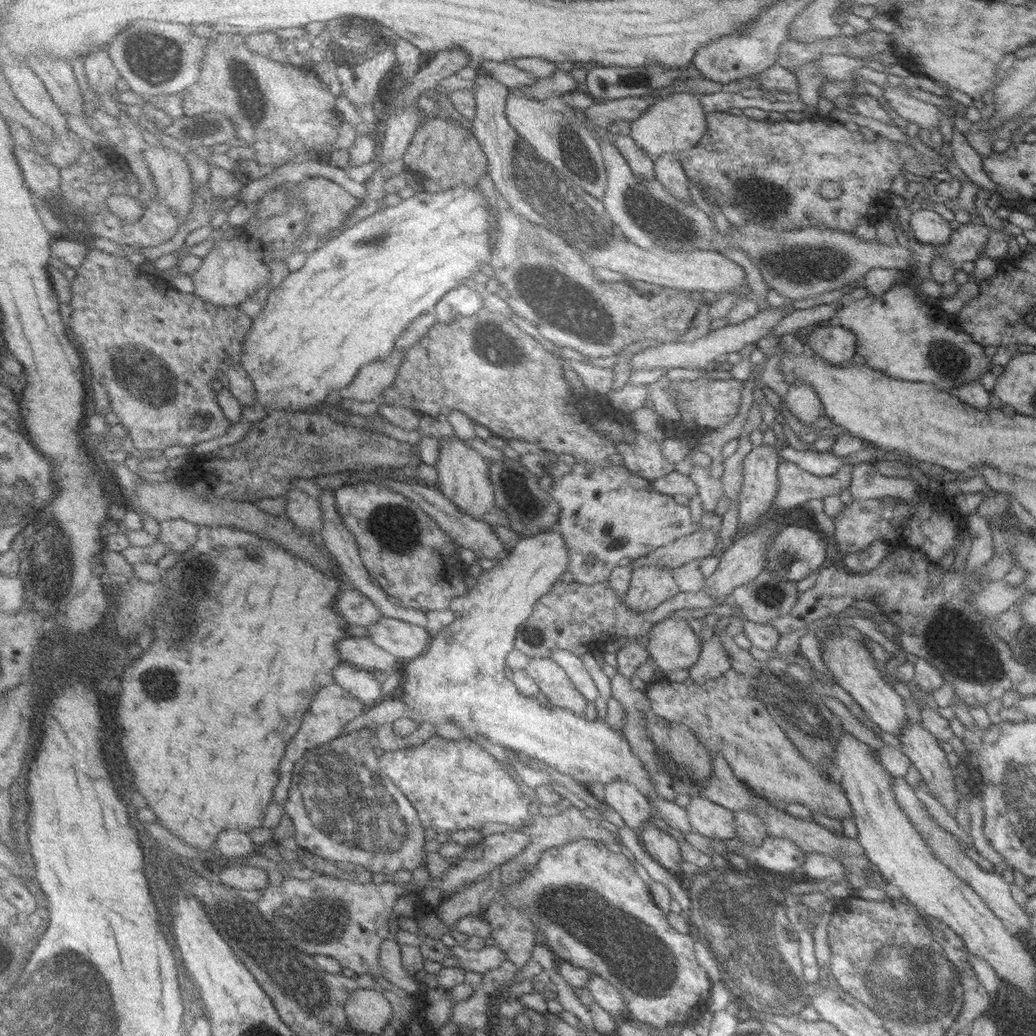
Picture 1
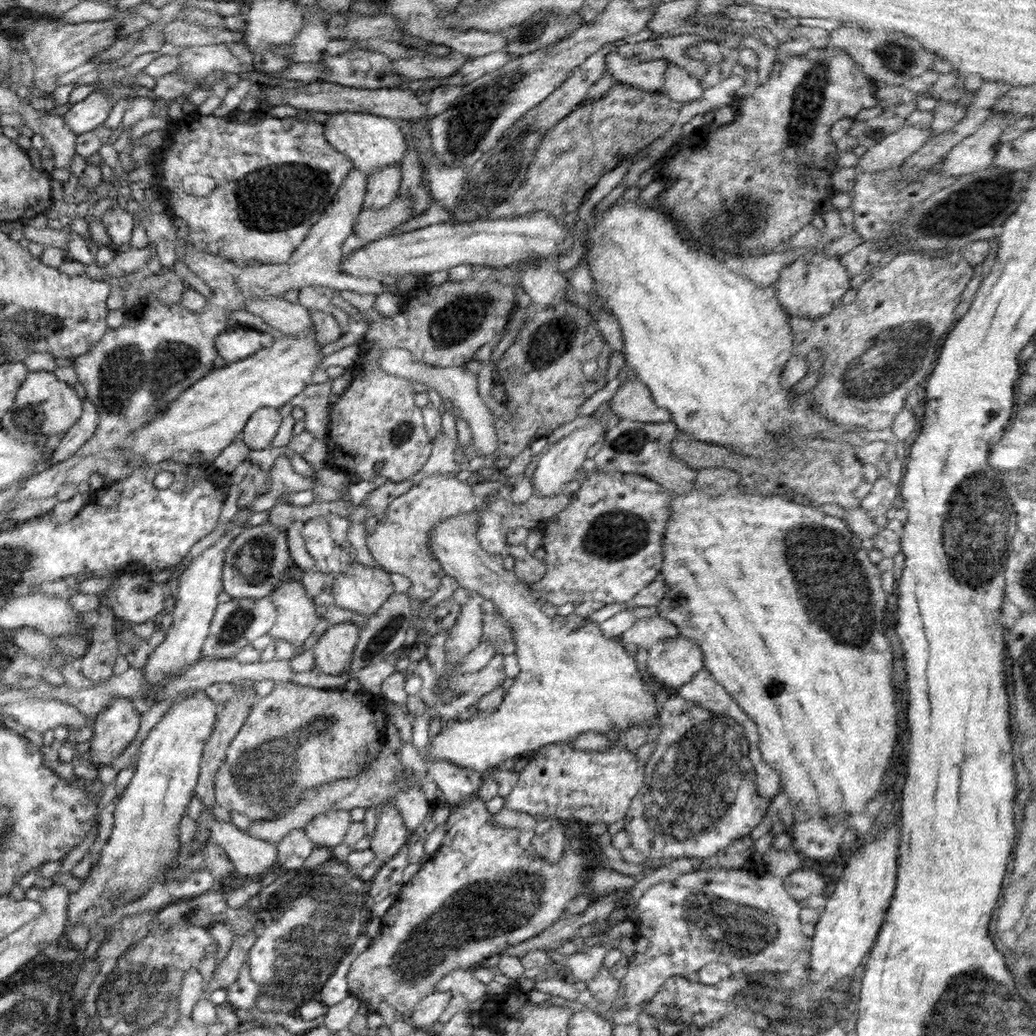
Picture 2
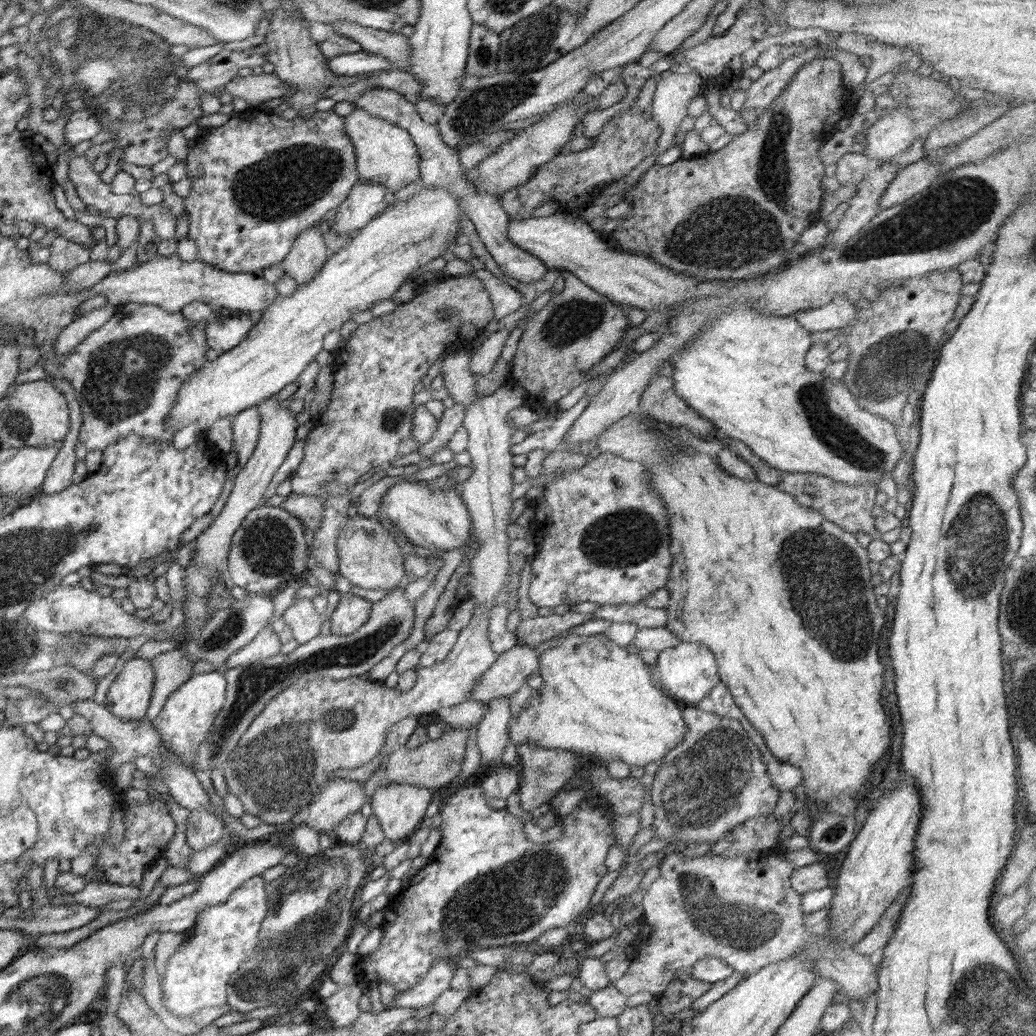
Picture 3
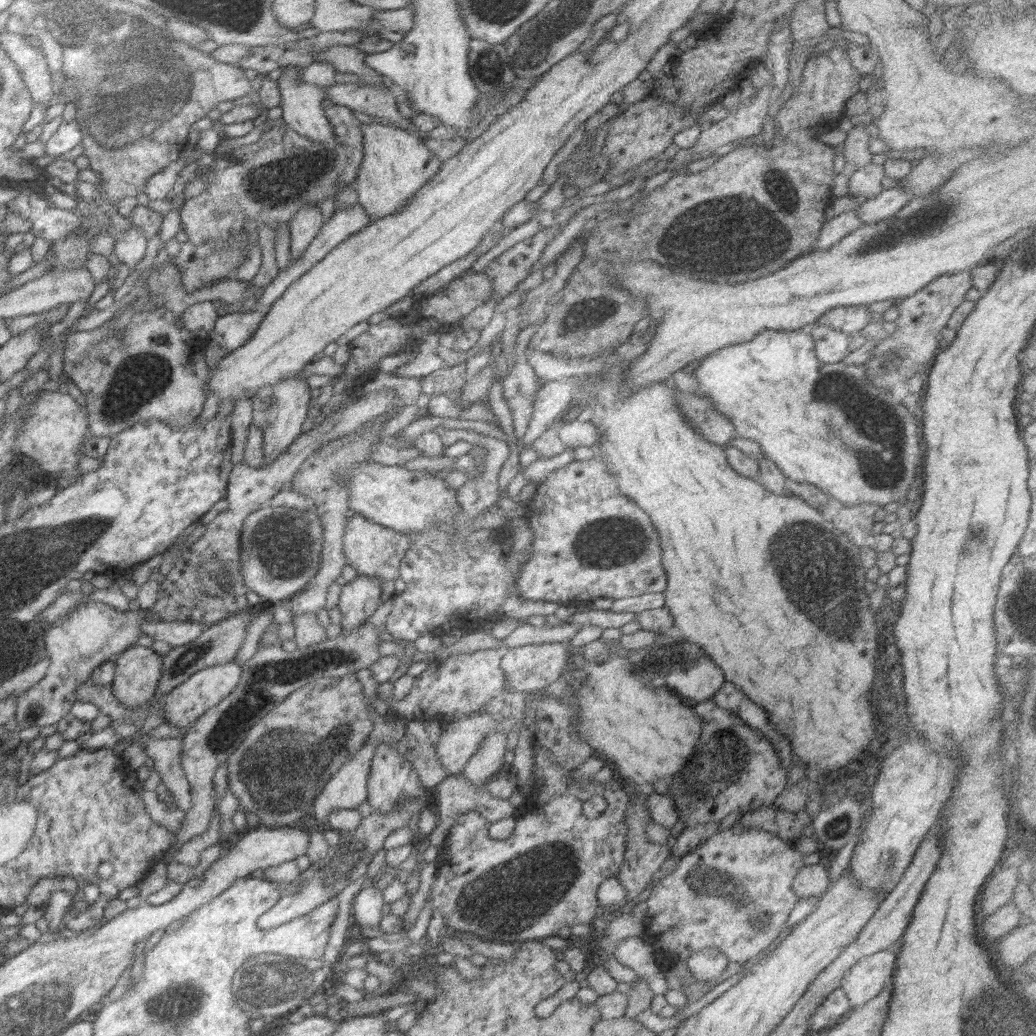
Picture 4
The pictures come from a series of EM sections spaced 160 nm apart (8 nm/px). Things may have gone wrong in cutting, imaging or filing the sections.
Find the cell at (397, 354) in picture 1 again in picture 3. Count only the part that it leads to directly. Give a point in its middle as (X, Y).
(660, 401)

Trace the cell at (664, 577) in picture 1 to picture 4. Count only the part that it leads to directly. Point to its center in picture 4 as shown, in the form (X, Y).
(372, 551)

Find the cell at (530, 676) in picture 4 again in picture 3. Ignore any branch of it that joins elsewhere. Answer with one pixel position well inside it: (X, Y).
(511, 672)

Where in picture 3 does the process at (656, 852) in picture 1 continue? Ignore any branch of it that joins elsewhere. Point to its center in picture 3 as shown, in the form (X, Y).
(400, 810)

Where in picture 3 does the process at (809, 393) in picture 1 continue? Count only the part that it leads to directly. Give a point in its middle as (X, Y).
(246, 426)

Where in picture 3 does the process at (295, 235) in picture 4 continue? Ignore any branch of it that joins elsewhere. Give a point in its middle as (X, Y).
(309, 255)

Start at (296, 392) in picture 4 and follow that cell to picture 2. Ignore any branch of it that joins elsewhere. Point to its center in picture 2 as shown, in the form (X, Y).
(200, 585)

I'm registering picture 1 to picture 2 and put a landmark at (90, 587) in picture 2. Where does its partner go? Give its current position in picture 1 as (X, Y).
(940, 585)

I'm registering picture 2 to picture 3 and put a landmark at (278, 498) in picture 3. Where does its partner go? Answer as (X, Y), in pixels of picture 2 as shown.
(284, 510)

